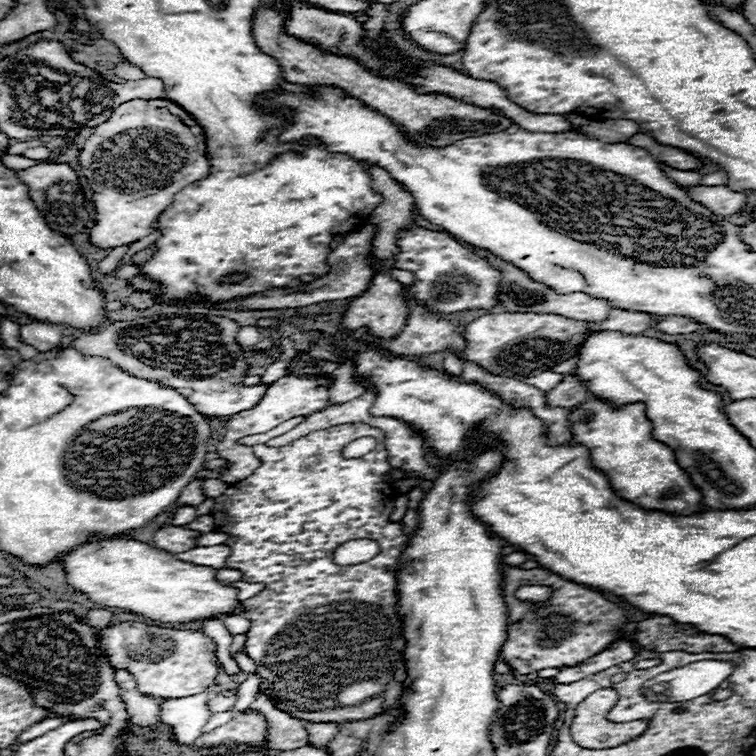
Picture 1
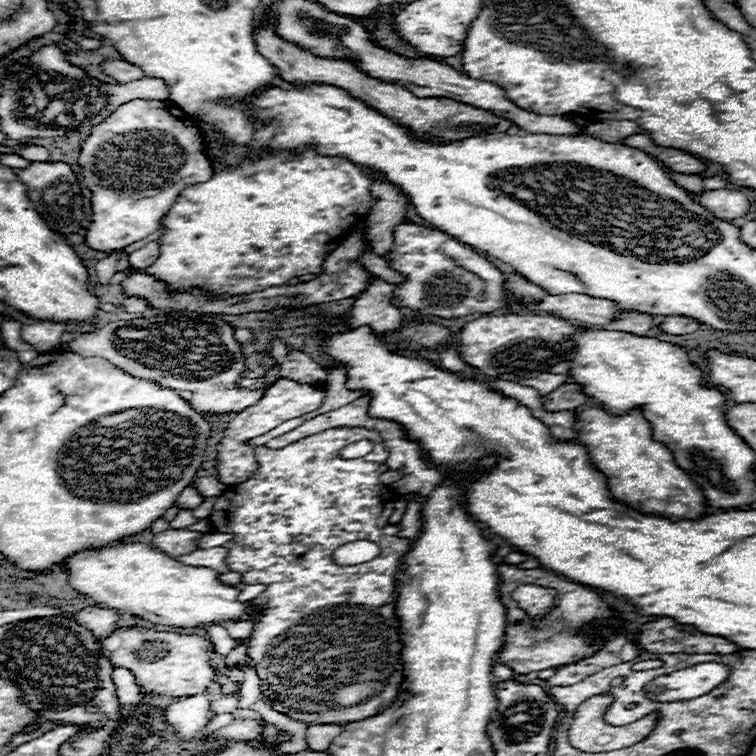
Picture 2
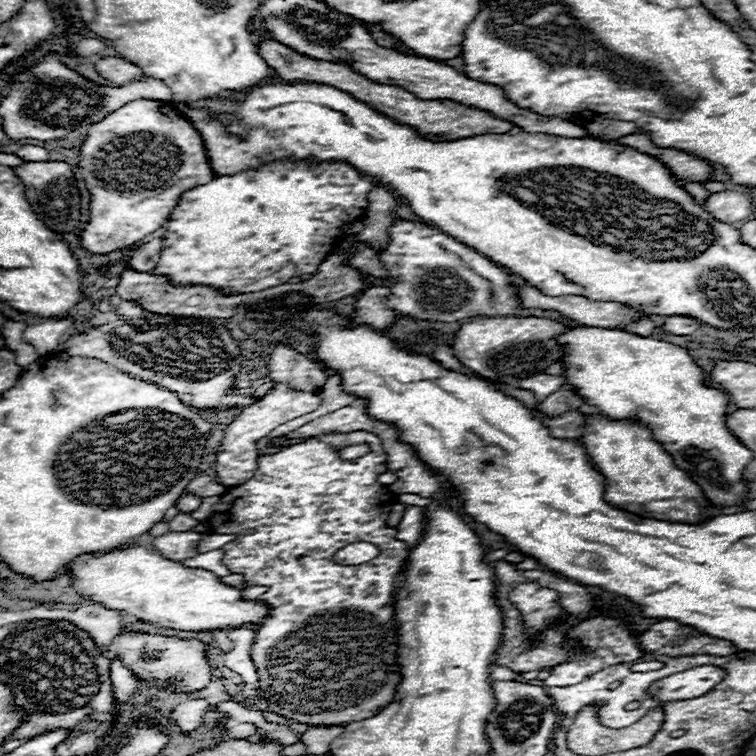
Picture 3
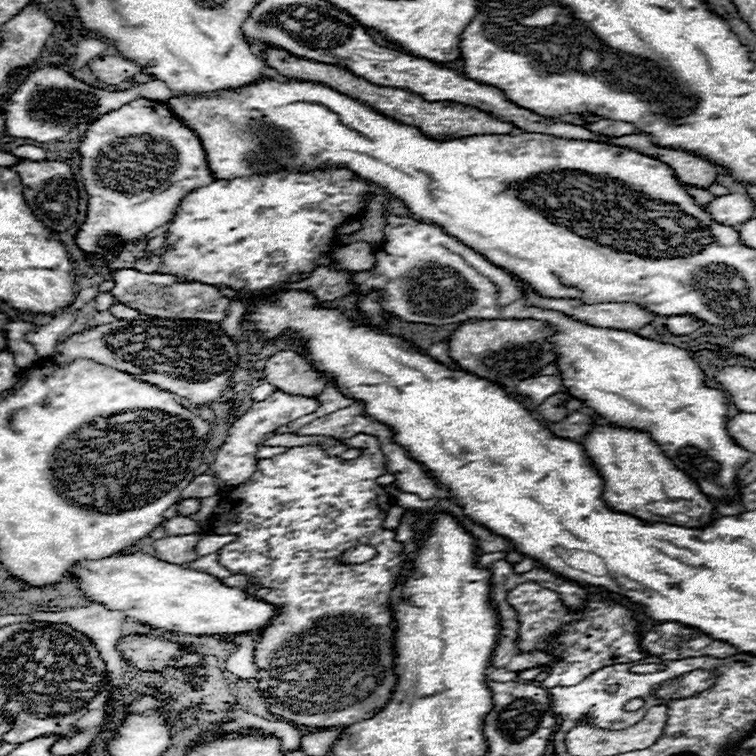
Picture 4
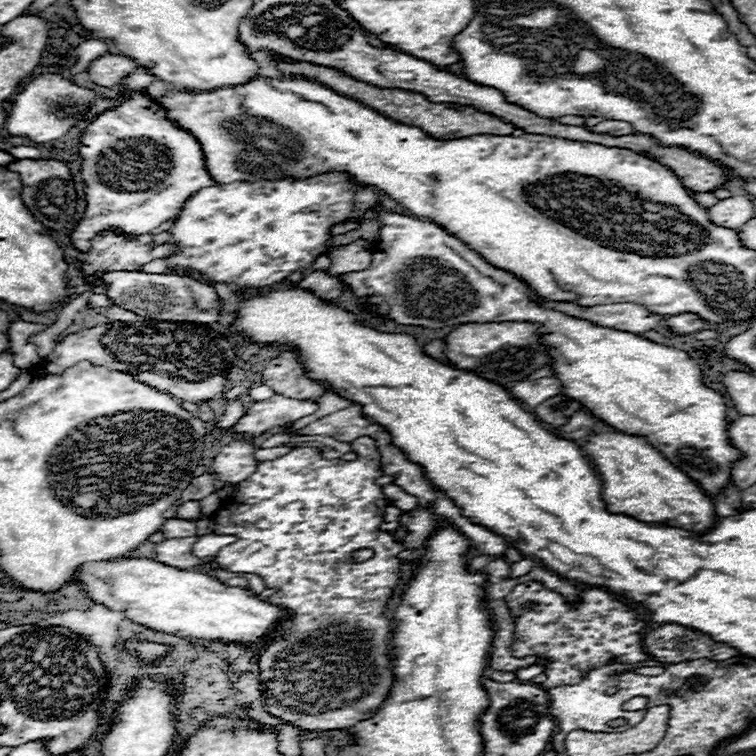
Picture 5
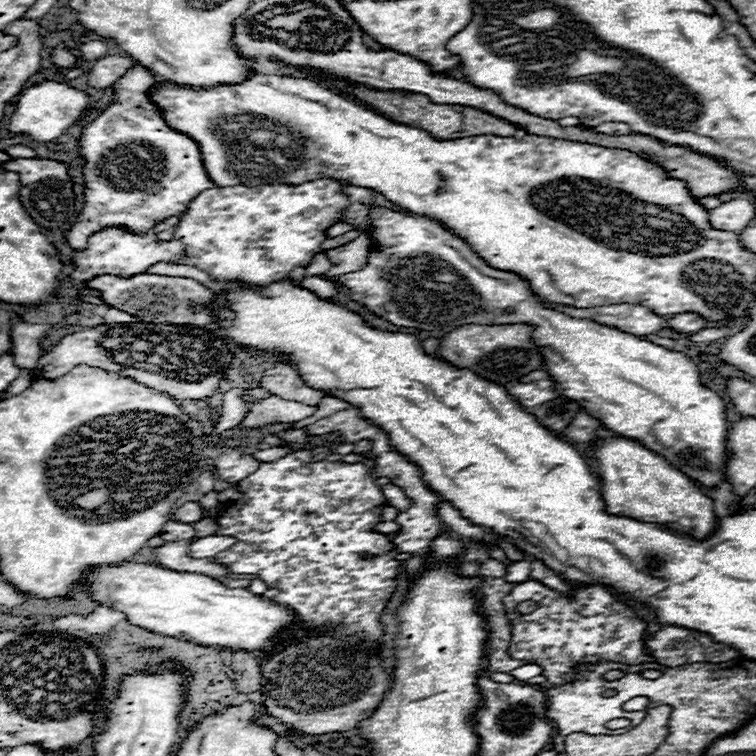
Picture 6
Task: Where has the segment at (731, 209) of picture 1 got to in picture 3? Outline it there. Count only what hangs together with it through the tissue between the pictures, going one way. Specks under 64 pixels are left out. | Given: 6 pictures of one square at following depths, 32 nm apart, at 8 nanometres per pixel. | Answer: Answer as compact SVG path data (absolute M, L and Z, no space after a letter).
M722 192L722 194L712 194L704 204L704 210L708 210L716 220L734 224L740 220L748 220L754 212L754 206L746 194L740 192Z

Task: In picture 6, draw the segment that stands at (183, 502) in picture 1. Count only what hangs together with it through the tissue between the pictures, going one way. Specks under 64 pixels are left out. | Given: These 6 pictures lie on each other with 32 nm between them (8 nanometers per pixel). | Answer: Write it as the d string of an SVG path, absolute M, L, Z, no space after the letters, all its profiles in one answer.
M186 502L178 510L174 510L174 514L172 514L172 520L184 522L184 524L196 524L202 518L204 518L204 512L198 506L198 502Z

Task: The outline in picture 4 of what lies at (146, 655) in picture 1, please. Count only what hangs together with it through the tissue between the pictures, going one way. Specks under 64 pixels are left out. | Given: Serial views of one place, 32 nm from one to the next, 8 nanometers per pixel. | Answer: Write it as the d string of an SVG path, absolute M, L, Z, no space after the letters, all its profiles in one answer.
M126 636L120 638L116 646L138 670L160 670L166 666L192 666L200 660L198 654L176 658L178 644L152 640L144 636Z

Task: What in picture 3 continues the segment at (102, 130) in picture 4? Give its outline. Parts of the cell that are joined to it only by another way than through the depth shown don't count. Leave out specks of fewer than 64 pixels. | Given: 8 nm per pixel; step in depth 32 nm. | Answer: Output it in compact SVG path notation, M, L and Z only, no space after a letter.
M158 100L128 102L92 124L80 146L80 170L90 192L90 220L80 234L80 244L94 254L108 254L142 240L164 226L178 204L178 198L186 190L202 186L214 178L200 134L170 104Z

